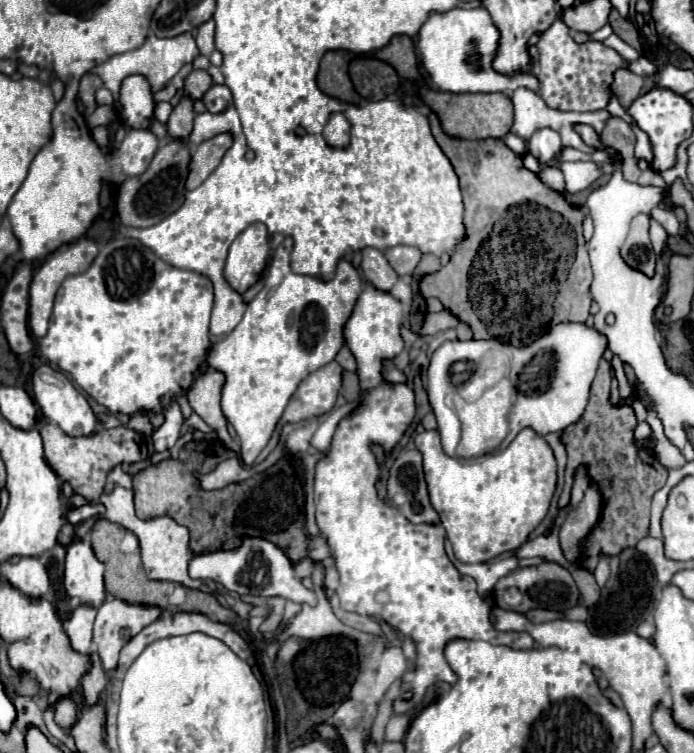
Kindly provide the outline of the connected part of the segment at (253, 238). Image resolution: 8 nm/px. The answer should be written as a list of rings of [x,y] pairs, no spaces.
[[[262,223],[250,225],[232,241],[224,265],[224,277],[234,291],[244,293],[258,281],[266,265],[268,249],[268,229]]]

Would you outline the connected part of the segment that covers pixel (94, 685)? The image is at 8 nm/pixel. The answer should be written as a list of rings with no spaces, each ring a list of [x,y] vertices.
[[[92,653],[92,669],[82,679],[84,701],[88,705],[96,703],[100,699],[100,693],[104,687],[106,687],[106,675],[104,675],[104,669],[100,665],[100,657],[96,657],[96,653]]]

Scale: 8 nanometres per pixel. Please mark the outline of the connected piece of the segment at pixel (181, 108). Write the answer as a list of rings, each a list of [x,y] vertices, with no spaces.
[[[182,97],[180,103],[172,109],[172,115],[166,123],[168,127],[168,135],[174,139],[186,139],[192,131],[192,121],[194,121],[194,107],[192,107],[192,99],[190,97]]]

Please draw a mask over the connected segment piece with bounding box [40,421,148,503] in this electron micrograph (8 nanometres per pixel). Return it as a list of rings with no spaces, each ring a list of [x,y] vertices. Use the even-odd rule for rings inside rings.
[[[46,421],[40,425],[40,435],[44,439],[44,453],[46,453],[48,465],[54,469],[60,481],[70,483],[70,487],[78,495],[82,495],[88,503],[96,503],[98,497],[102,495],[110,469],[124,463],[136,463],[136,461],[142,461],[142,457],[144,459],[148,457],[146,439],[134,429],[124,425],[116,429],[100,429],[98,433],[86,435],[86,437],[68,437],[60,427]]]

